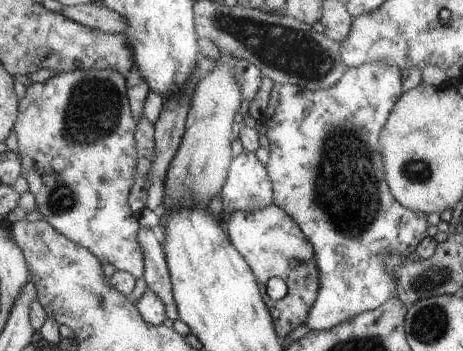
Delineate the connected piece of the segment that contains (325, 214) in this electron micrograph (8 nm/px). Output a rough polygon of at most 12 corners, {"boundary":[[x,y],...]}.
{"boundary":[[384,60],[274,83],[273,204],[322,264],[311,331],[398,294],[427,214],[386,184]]}

